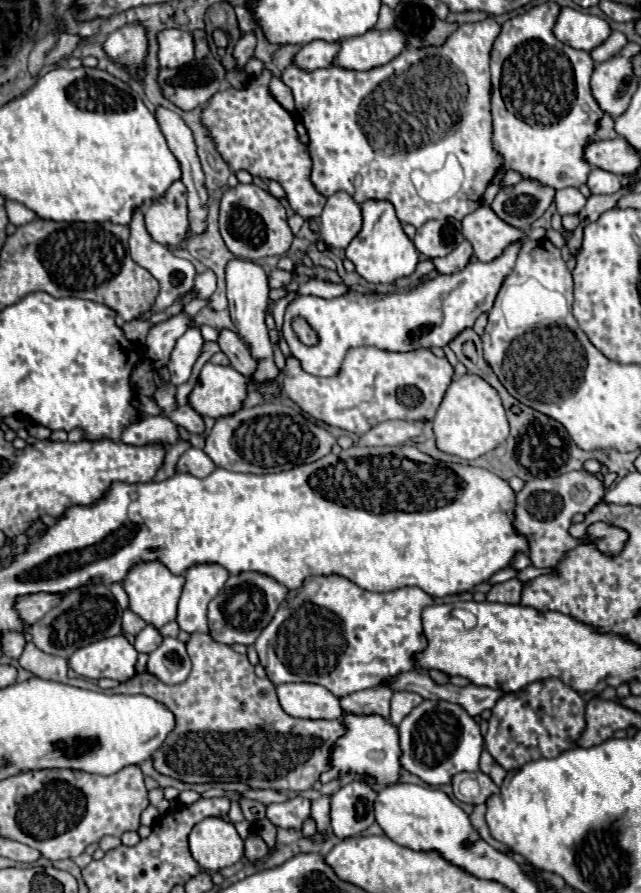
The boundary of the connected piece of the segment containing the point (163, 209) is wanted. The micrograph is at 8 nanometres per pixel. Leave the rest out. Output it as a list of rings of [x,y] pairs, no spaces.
[[[174,181],[164,197],[152,201],[144,209],[144,219],[154,241],[162,245],[182,243],[188,231],[186,187],[180,181]]]

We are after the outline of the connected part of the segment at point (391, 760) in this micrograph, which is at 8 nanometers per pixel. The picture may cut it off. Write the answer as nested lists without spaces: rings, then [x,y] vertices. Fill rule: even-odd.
[[[346,713],[342,717],[342,727],[346,731],[336,739],[334,747],[330,747],[330,769],[320,775],[322,783],[328,783],[344,773],[358,773],[362,777],[378,781],[380,785],[392,785],[400,779],[400,735],[398,727],[390,719],[384,719],[376,713]]]

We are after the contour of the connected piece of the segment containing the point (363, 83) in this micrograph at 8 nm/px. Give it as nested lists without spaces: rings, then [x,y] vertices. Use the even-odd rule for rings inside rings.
[[[492,17],[478,23],[464,23],[440,47],[408,47],[400,57],[368,71],[352,71],[340,65],[304,71],[298,65],[290,65],[282,73],[282,81],[292,89],[296,111],[310,135],[308,149],[314,161],[310,177],[316,189],[324,197],[330,197],[336,191],[346,191],[356,203],[364,203],[368,199],[392,201],[398,219],[414,227],[420,227],[430,219],[464,219],[468,213],[476,211],[482,205],[482,195],[488,183],[504,163],[502,155],[492,147],[490,111],[490,51],[498,33],[500,25]],[[450,153],[458,157],[464,169],[460,191],[442,203],[422,201],[410,181],[410,173],[414,169],[440,165],[440,161]]]

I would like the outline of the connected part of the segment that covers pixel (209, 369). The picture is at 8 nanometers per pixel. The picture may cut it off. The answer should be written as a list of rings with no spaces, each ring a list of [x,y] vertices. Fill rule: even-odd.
[[[206,363],[200,371],[198,383],[188,395],[188,405],[200,415],[224,417],[242,407],[242,401],[248,393],[246,377],[240,375],[234,367]]]

